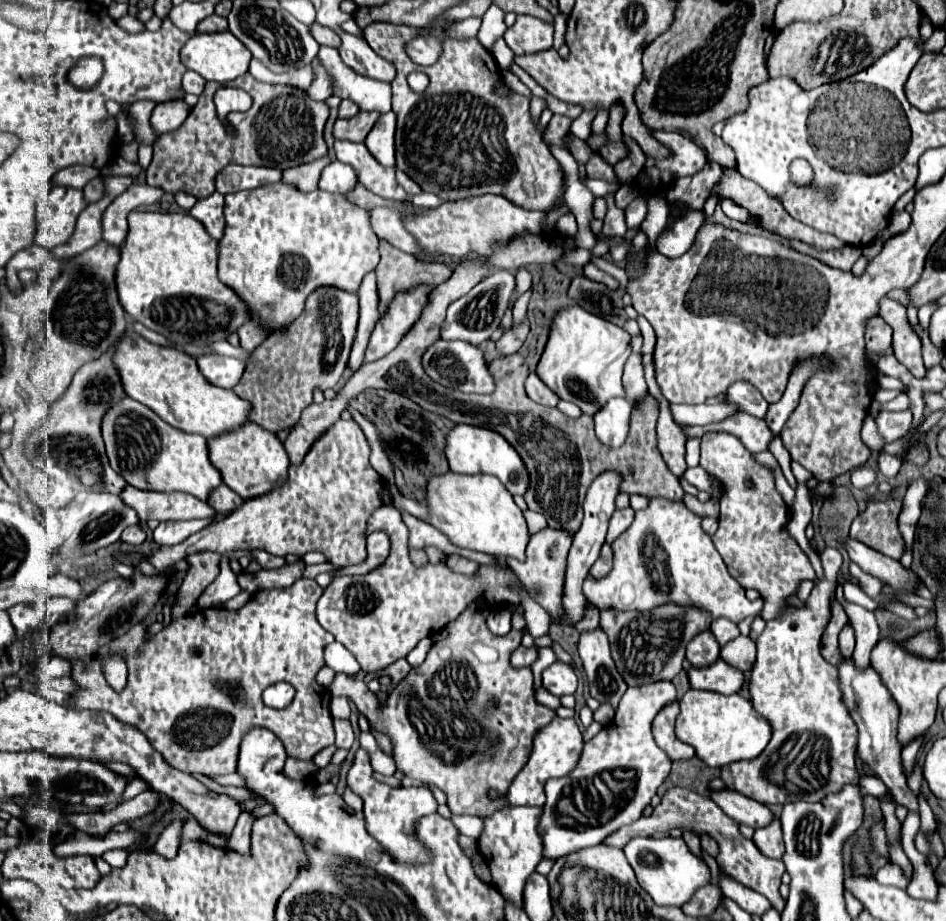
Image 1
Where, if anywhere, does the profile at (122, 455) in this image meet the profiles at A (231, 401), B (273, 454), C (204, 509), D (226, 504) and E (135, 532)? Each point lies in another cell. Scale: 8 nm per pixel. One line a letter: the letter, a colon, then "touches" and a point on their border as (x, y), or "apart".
A: touches (164, 420)
B: touches (212, 462)
C: touches (167, 492)
D: touches (212, 489)
E: apart

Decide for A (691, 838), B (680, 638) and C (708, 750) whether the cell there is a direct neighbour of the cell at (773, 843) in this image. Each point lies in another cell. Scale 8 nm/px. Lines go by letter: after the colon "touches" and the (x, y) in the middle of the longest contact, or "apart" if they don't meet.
A: apart
B: apart
C: apart

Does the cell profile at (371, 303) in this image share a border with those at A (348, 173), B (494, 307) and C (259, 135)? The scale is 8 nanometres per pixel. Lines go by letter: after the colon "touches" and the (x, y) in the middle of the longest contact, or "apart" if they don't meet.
A: apart
B: apart
C: apart

